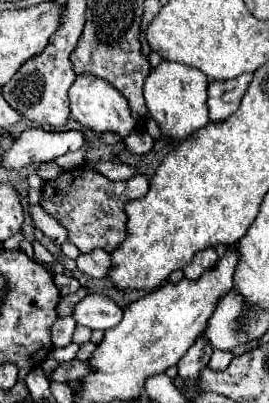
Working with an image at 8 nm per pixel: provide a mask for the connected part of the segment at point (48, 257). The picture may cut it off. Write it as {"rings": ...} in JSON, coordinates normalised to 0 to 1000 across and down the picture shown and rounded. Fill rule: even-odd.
{"rings":[[[126,598],[119,608],[138,645],[178,655],[204,655],[212,650],[212,640],[201,638],[145,598]]]}

